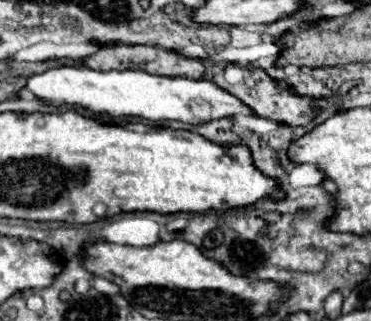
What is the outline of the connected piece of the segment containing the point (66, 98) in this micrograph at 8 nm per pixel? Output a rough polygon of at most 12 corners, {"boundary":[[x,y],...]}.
{"boundary":[[51,68],[47,104],[205,124],[253,114],[211,80]]}

